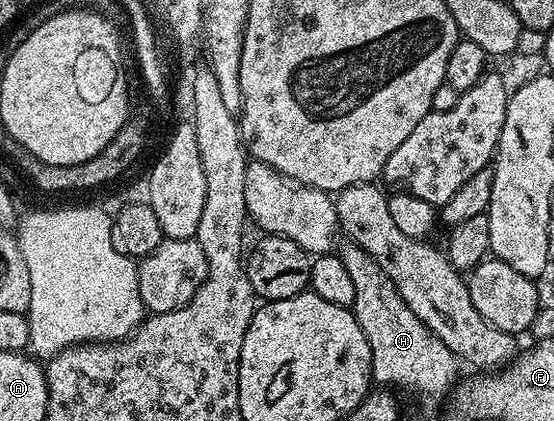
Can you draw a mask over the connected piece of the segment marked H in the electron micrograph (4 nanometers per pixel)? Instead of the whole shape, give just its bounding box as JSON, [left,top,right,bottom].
[340,240,460,398]

